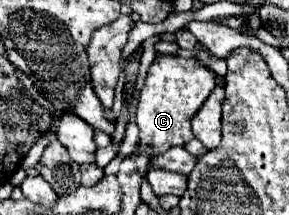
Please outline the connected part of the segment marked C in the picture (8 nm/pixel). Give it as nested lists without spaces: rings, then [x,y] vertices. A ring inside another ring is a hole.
[[[159,55],[151,63],[145,85],[139,95],[135,121],[139,125],[139,143],[141,151],[147,151],[147,145],[151,145],[151,155],[159,155],[167,151],[173,145],[187,145],[193,139],[191,131],[191,119],[203,105],[203,101],[209,97],[209,93],[215,89],[215,73],[197,63],[197,59],[179,57],[179,55]]]

